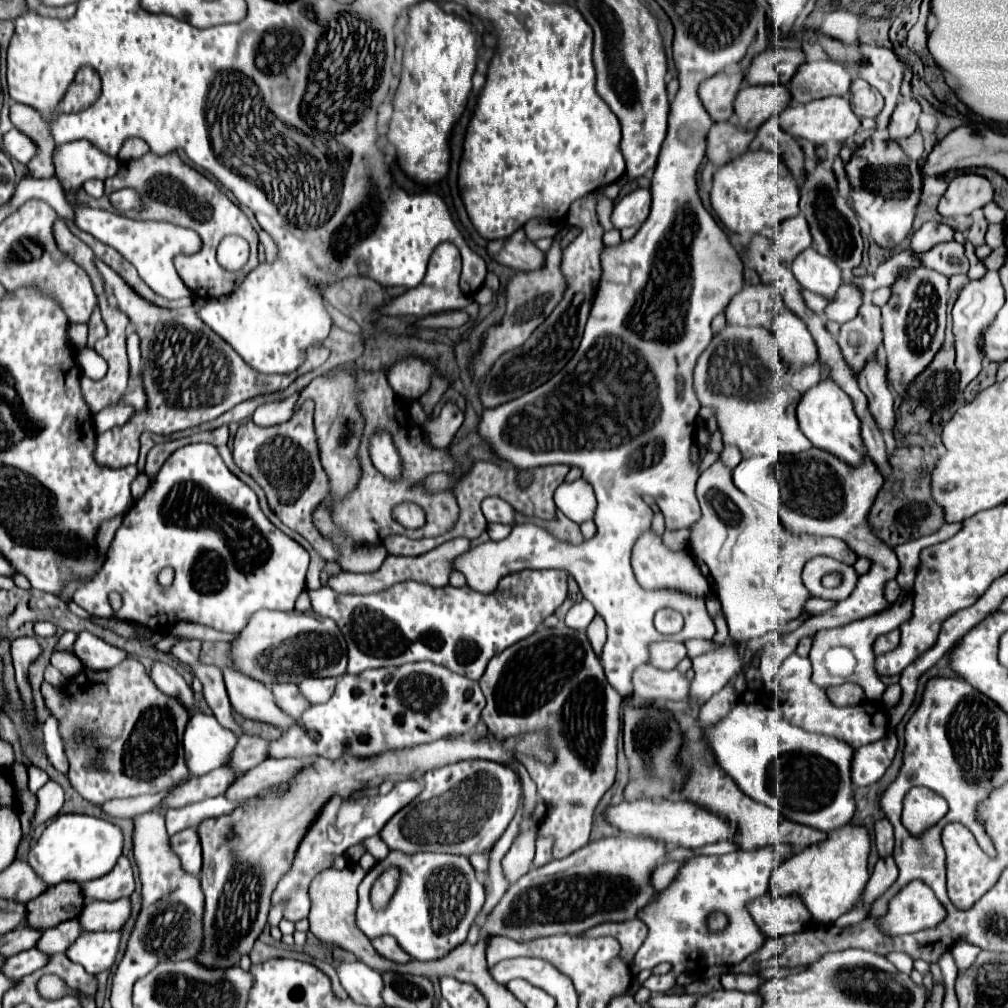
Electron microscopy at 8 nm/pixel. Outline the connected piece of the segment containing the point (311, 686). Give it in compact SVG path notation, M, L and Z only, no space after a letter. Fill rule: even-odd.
M303 678L297 686L311 704L319 704L331 698L335 684L337 684L335 678Z

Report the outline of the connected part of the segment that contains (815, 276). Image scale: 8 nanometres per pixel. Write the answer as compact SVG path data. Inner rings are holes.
M815 248L803 250L791 264L793 276L805 290L813 290L815 294L821 294L827 302L833 300L833 294L837 292L841 284L841 270L839 266L827 258L821 256Z

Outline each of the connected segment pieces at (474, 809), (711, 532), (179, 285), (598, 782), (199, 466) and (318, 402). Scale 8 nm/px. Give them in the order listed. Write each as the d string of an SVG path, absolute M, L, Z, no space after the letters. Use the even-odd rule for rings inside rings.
M465 760L433 768L427 770L423 782L425 788L415 802L399 810L381 830L380 837L389 848L405 854L419 850L441 850L457 856L487 852L513 820L521 798L519 776L509 766L491 760ZM449 832L453 832L453 842L449 842Z
M721 460L711 464L697 482L697 498L701 502L701 518L689 528L689 552L705 578L709 580L709 586L713 594L723 604L723 616L729 626L731 640L745 642L753 638L761 638L767 632L777 630L779 626L785 626L787 622L799 618L805 610L807 600L811 598L811 592L801 582L801 570L809 558L815 558L819 554L831 556L845 564L855 564L857 554L839 538L811 538L811 536L793 536L789 534L781 522L779 516L761 506L759 502L747 498L731 478L731 468L727 468Z
M77 206L75 210L75 224L83 232L89 232L103 244L113 246L117 252L121 252L139 272L141 280L157 294L175 300L183 296L191 296L191 290L181 282L181 278L175 272L173 258L177 254L193 254L201 248L201 240L193 230L179 228L167 222L137 222L129 220L125 216L119 216L115 212L105 212L105 210L95 210L95 208L85 208Z
M539 626L539 630L529 638L519 640L501 654L495 654L487 664L487 670L479 680L479 686L487 698L487 706L481 712L481 720L499 742L523 736L527 732L545 730L549 742L547 746L553 752L555 760L549 766L527 754L517 754L517 760L527 768L531 780L537 784L537 794L549 806L543 822L537 828L537 836L553 838L553 858L569 856L571 852L579 850L589 842L595 808L615 780L619 714L623 698L607 682L603 666L591 648L587 632L571 630L567 626L555 628Z
M189 444L169 456L157 482L125 514L107 554L101 572L93 582L77 588L73 602L95 616L115 614L121 620L139 622L155 632L157 628L169 630L179 620L205 624L221 632L241 632L257 610L293 610L297 596L305 590L305 574L309 568L307 550L269 522L259 506L257 494L225 466L217 448L211 444ZM167 566L175 570L175 580L171 588L163 590L157 584L157 572ZM111 592L119 592L123 598L119 610L113 610L109 604Z
M341 374L333 380L327 376L319 376L301 392L301 396L309 396L315 402L315 428L317 428L317 440L321 450L321 462L331 478L333 494L337 494L337 498L343 498L345 494L349 494L357 486L357 480L361 474L355 454L357 454L361 430L363 430L363 420L355 404L353 382L355 380L349 374Z

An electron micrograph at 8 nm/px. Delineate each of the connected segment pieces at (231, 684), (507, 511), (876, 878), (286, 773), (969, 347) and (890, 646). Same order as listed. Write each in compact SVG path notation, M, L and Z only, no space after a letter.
M231 664L223 666L221 672L225 678L231 706L237 714L241 714L245 718L269 722L269 724L279 726L283 730L295 722L293 718L289 718L287 714L283 714L279 710L269 686L249 678L247 674L239 674L239 670Z
M485 498L483 504L481 504L481 508L483 508L483 514L485 514L485 518L487 518L489 524L493 524L493 522L513 524L515 510L505 500L501 500L501 498Z
M891 856L887 858L879 858L879 862L875 864L875 870L867 882L867 894L863 894L863 902L873 904L875 898L879 898L887 886L891 886L891 882L897 878L897 866L895 860Z
M301 758L265 760L259 766L245 772L241 778L237 778L237 782L233 782L233 786L225 792L225 796L229 800L251 798L253 794L257 794L267 786L293 780L305 766L309 766L309 760L301 760Z
M1003 245L993 250L988 257L981 259L987 267L985 278L963 286L963 290L959 292L959 298L953 306L953 312L951 312L953 314L955 348L957 348L957 368L961 374L961 382L959 382L961 388L965 388L981 372L981 364L985 360L985 354L981 354L981 334L985 332L985 326L989 326L989 322L993 322L993 318L997 316L997 312L1001 310L1001 306L1005 302L998 270L1005 261L1006 251L1006 247Z
M893 630L893 632L883 634L875 640L873 652L875 652L875 656L881 656L881 654L887 654L887 652L895 650L897 646L899 646L899 630Z

